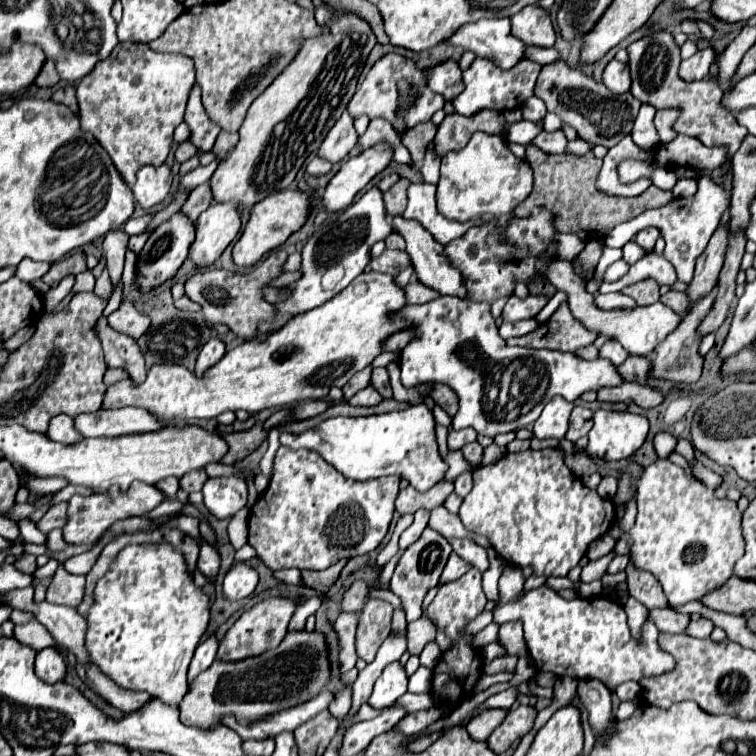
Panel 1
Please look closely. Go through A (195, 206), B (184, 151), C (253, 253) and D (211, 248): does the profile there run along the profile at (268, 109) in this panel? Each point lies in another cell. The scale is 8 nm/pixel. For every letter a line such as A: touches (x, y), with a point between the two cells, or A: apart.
A: touches (210, 192)
B: apart
C: touches (270, 194)
D: touches (228, 201)

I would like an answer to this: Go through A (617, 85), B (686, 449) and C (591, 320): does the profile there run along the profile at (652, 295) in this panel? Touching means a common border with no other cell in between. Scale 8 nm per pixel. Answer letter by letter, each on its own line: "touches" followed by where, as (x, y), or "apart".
A: apart
B: apart
C: touches (648, 304)

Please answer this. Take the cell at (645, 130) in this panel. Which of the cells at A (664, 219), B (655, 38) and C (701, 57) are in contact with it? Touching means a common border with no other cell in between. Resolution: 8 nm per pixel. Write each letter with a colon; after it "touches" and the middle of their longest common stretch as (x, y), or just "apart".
A: apart
B: touches (651, 104)
C: apart

